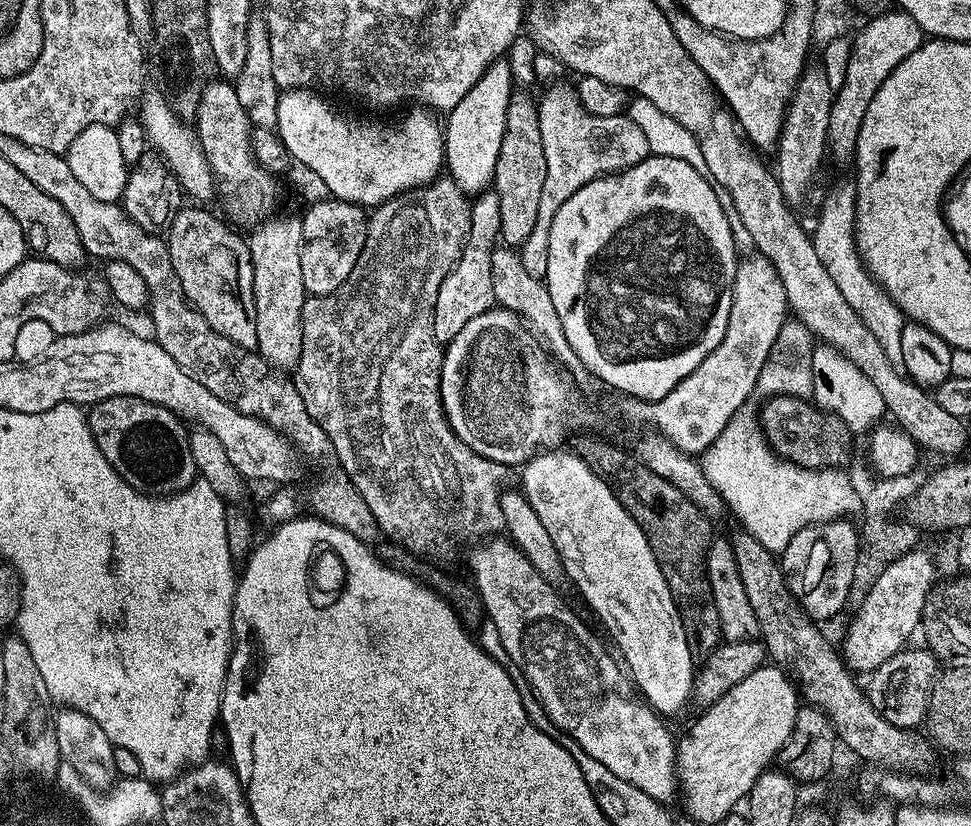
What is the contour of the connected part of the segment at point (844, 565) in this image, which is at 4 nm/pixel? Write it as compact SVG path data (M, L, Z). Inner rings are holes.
M848 518L827 520L798 530L798 534L790 538L790 542L779 557L778 563L788 581L792 597L799 601L801 608L813 621L821 622L820 620L828 620L831 616L838 615L843 610L848 595L854 592L854 566L858 561L861 540L857 525L855 523L852 525L850 521Z

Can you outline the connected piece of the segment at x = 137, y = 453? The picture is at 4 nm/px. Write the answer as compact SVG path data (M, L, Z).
M111 396L91 405L86 415L98 450L134 490L149 494L180 492L197 479L188 445L189 429L168 408L133 396Z

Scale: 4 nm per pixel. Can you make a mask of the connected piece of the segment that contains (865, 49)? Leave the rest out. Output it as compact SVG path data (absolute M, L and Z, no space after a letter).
M889 10L880 16L871 17L864 30L853 39L850 63L842 89L833 95L830 110L828 150L832 159L851 163L855 159L858 132L866 116L871 99L886 78L894 72L899 62L904 61L921 47L924 35L914 18L899 10Z

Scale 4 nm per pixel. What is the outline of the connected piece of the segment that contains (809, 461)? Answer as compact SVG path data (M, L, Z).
M769 396L763 403L764 413L759 420L763 436L772 451L786 458L788 463L817 470L843 469L852 459L854 433L842 417L824 411L803 396Z

